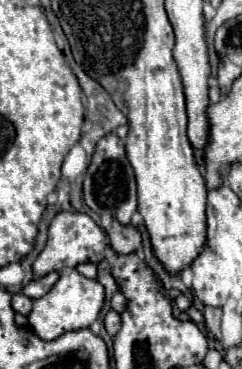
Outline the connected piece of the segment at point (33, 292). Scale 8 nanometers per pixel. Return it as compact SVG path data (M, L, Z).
M51 272L51 274L47 274L47 276L39 278L39 280L31 280L21 292L23 292L27 298L37 300L37 298L45 296L45 294L51 290L51 286L57 282L57 278L59 278L59 274L57 274L57 272Z

